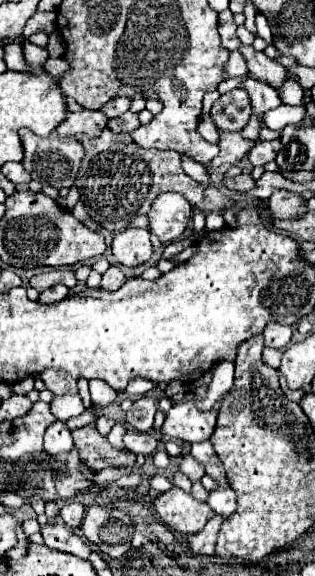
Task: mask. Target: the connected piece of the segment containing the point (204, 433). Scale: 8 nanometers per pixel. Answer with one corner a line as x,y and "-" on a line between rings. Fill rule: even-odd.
193,401
175,403
165,417
161,433
173,439
197,443
197,441
205,441
211,437
215,429
215,421
217,421
215,411
203,413
195,407

